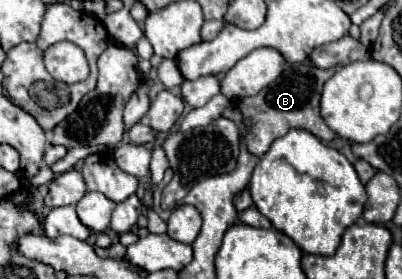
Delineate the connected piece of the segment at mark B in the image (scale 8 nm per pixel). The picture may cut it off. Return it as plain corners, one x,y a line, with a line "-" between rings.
311,62
303,64
291,64
271,86
263,88
255,96
247,96
243,100
237,100
237,108
243,114
243,134
245,134
245,146
251,154
263,156
271,142
279,136
283,136
289,128
303,128
317,136
323,142
331,142
335,138
335,132
325,124
319,112
319,100
323,92
323,84
335,74
333,68
321,70
315,68

